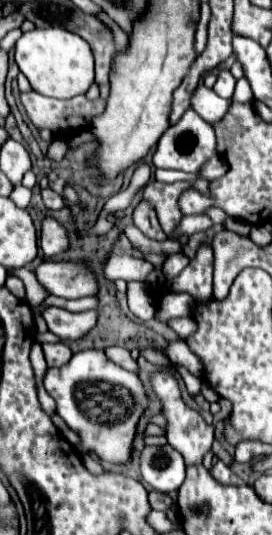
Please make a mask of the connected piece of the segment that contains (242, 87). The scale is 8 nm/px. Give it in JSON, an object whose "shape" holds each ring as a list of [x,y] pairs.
{"shape":[[[240,78],[238,82],[236,82],[236,90],[234,90],[234,96],[232,96],[236,102],[242,102],[242,104],[246,104],[246,102],[252,102],[254,100],[254,96],[252,96],[252,90],[250,90],[250,86],[248,86],[248,80],[246,78]]]}

